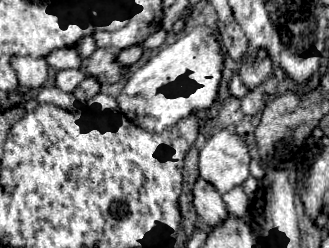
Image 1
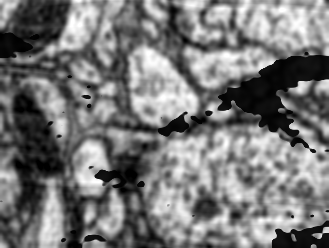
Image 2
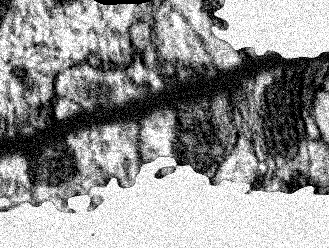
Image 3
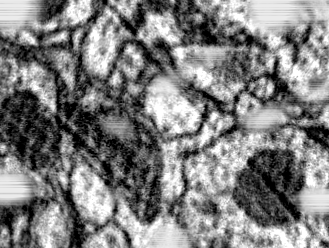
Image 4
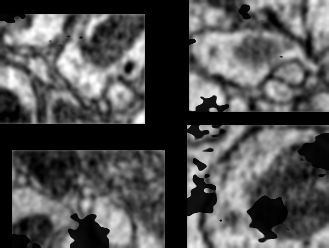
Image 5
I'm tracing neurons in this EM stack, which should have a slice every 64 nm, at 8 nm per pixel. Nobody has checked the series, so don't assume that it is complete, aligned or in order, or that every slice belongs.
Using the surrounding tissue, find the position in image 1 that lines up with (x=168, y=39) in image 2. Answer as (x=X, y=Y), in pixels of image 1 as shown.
(x=162, y=37)

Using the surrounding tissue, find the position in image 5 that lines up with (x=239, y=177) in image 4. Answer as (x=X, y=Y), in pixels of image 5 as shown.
(x=265, y=180)

